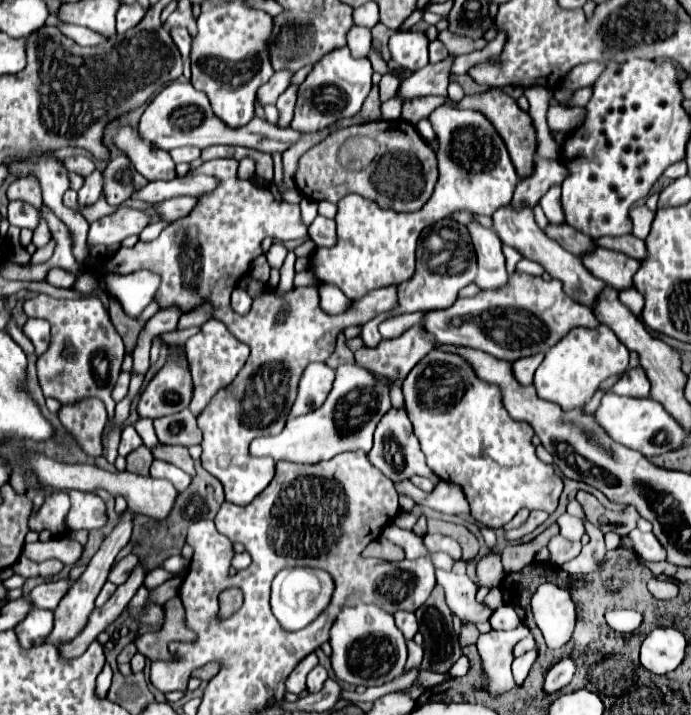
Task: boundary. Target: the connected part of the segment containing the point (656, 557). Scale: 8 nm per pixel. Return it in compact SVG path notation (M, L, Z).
M632 530L630 538L634 540L634 546L638 550L638 554L648 562L663 561L666 558L664 548L660 546L660 542L656 540L656 536L652 536L652 532L642 534L640 530Z

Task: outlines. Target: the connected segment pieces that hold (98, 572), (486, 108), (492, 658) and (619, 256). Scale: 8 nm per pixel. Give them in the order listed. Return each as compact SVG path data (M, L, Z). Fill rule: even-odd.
M126 514L126 516L122 518L122 522L114 528L114 532L112 532L110 536L106 536L106 540L102 542L100 550L94 554L94 558L92 558L90 564L86 566L84 574L70 586L70 590L66 592L66 596L60 600L58 608L54 610L54 628L52 628L50 636L46 636L46 642L58 646L58 644L64 644L64 642L74 640L74 638L78 636L78 632L82 632L82 628L84 628L86 622L88 622L90 612L94 610L94 600L96 600L98 592L102 590L102 586L104 586L104 582L106 582L108 570L110 570L110 566L114 564L118 552L128 544L130 534L132 534L132 514Z
M488 88L484 92L476 92L476 94L464 96L458 106L460 108L478 110L478 112L486 114L490 118L492 126L500 132L502 140L506 142L510 158L512 158L512 164L514 164L518 176L526 176L526 174L532 172L532 168L534 168L532 166L534 164L534 150L536 150L536 132L534 132L534 126L532 126L532 120L528 116L528 112L524 112L516 104L516 100L512 96L508 96L502 88Z
M520 624L512 632L488 632L478 638L478 654L482 658L482 674L486 678L484 690L498 698L514 688L518 688L512 676L512 660L514 660L514 646L530 634L528 626Z
M596 248L582 254L582 262L594 276L602 278L604 282L608 282L608 286L616 290L632 286L632 276L640 268L640 260L606 248Z

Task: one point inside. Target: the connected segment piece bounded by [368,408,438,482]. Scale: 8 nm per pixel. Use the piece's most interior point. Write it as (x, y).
(396, 449)

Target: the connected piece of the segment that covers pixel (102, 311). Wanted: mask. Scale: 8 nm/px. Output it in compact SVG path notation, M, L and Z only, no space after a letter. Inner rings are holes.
M38 294L24 302L24 312L28 318L48 320L52 326L50 348L38 356L36 362L44 396L52 396L62 404L72 404L86 396L98 396L106 404L110 422L114 422L116 402L112 400L112 390L116 386L126 350L104 302L94 296L80 300L58 300L48 294Z

